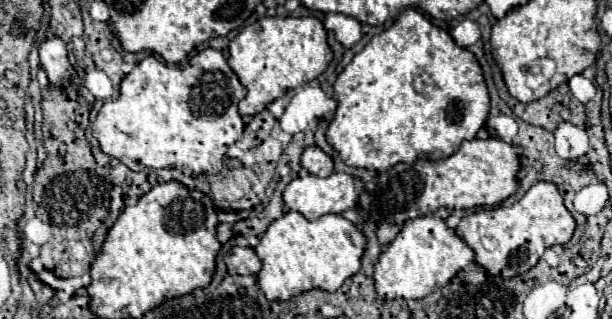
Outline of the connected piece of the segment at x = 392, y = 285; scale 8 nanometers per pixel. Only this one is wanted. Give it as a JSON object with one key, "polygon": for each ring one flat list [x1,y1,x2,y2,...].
{"polygon":[[423,215,407,221,401,229,401,233,393,239,393,243,387,245,387,249,379,255,379,261,375,263,375,289,381,299,423,299,425,295,433,293,435,289,447,285,465,265,469,265,475,259,473,249,461,241,461,237,455,233,455,229,449,229,447,223,437,215]]}

